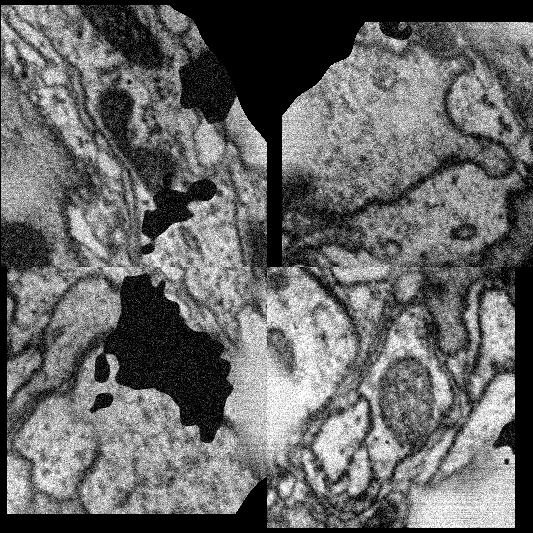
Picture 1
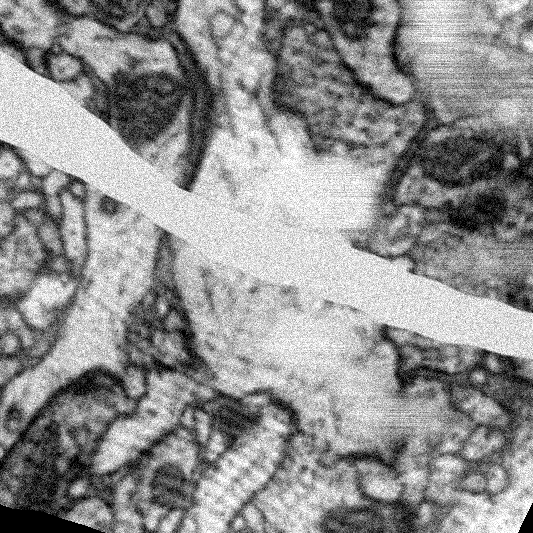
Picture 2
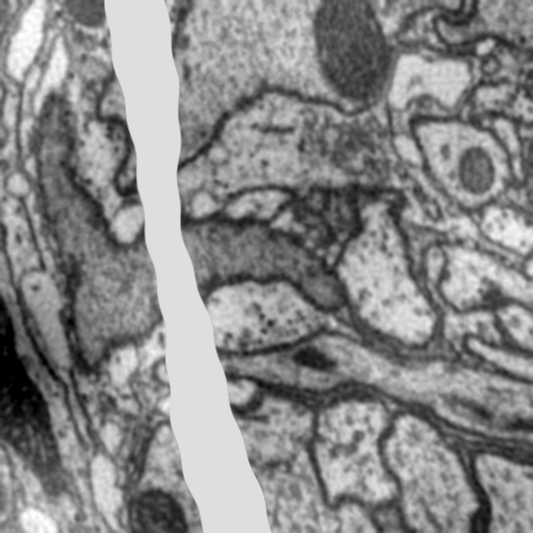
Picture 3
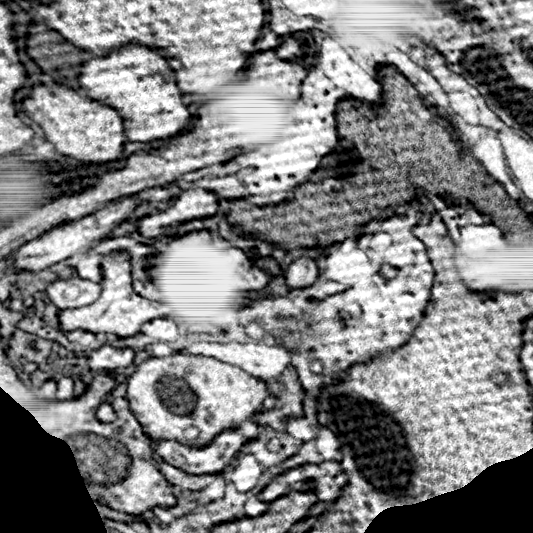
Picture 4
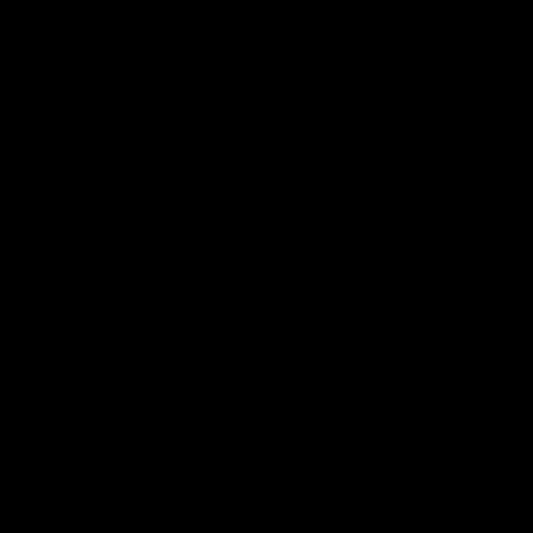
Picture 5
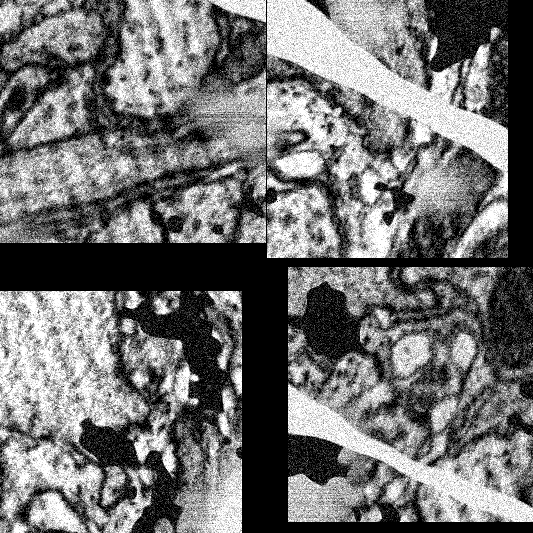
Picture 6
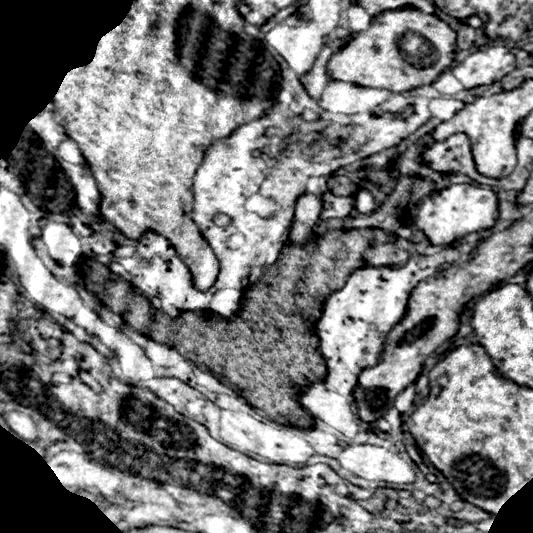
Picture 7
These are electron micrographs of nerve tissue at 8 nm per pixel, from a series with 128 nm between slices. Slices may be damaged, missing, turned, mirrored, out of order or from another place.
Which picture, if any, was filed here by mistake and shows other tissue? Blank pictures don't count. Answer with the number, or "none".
2

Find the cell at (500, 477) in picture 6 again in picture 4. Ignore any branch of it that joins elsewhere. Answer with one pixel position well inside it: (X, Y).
(200, 203)

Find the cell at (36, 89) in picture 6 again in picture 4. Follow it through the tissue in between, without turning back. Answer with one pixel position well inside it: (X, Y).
(77, 292)

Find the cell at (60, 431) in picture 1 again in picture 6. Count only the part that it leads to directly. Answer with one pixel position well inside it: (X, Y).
(201, 217)

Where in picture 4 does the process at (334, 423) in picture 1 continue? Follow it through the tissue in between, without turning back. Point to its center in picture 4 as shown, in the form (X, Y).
(119, 310)

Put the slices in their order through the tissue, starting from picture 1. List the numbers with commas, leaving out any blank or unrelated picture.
1, 4, 7, 3, 6

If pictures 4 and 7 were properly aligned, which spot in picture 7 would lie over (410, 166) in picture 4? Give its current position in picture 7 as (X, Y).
(232, 319)

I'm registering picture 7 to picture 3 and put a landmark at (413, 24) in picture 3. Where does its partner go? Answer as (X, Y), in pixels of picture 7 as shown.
(264, 11)

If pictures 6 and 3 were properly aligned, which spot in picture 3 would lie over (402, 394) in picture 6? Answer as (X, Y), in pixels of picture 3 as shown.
(453, 131)

